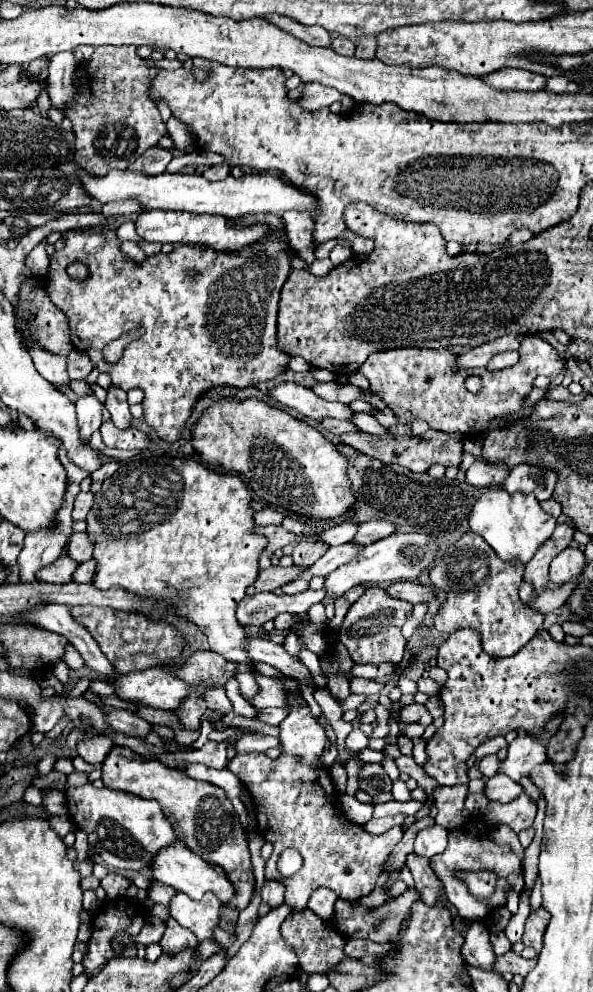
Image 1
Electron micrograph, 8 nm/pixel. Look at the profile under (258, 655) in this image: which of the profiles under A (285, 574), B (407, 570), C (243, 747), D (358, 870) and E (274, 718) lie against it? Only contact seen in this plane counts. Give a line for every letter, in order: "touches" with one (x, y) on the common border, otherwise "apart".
A: apart
B: apart
C: apart
D: touches (291, 677)
E: apart

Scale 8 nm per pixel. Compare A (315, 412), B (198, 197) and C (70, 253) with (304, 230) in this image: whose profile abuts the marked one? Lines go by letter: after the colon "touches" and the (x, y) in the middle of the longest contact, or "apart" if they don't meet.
A: apart
B: touches (299, 210)
C: touches (287, 236)

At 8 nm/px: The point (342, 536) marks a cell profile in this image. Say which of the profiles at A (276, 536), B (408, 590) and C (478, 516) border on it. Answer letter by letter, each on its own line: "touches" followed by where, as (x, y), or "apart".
A: apart
B: apart
C: apart

